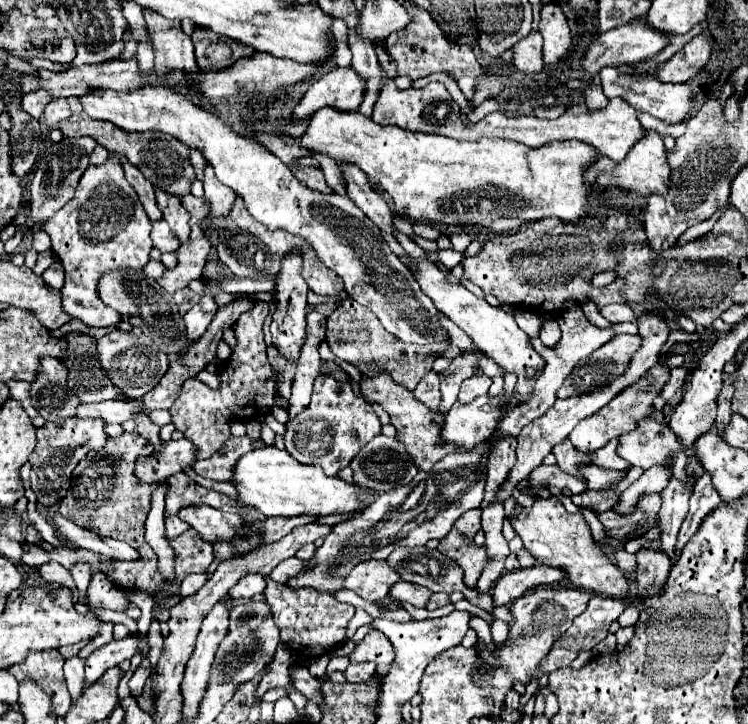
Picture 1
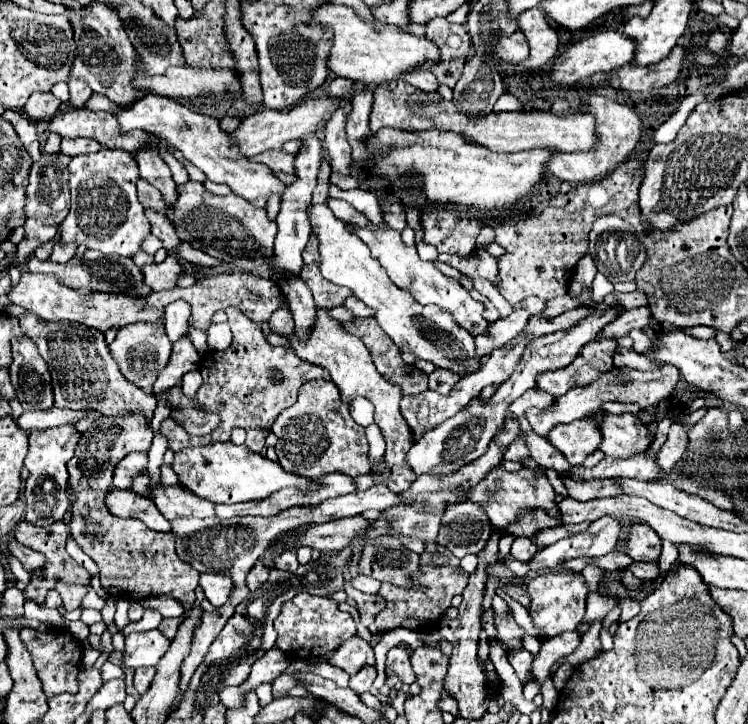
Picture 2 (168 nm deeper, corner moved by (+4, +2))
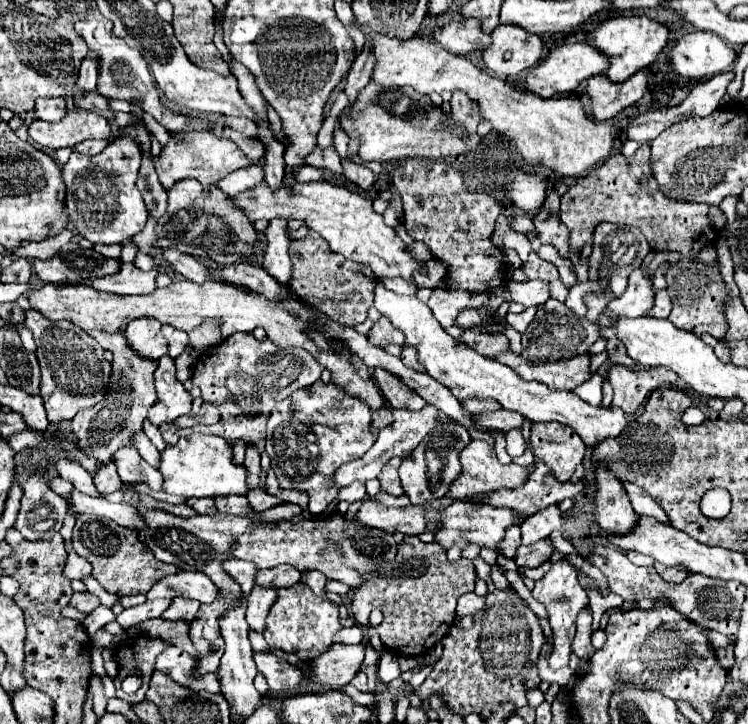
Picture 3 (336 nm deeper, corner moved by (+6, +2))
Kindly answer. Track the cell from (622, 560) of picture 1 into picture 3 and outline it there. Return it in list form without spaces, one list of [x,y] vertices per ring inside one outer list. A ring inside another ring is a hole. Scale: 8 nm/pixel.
[[[656,563],[656,571],[660,573],[662,579],[666,579],[670,583],[680,583],[688,577],[688,571],[684,567],[664,567],[664,565]]]

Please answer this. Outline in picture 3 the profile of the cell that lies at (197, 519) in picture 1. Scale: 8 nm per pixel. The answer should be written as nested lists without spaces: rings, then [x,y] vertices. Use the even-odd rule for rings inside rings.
[[[120,447],[114,455],[112,461],[118,469],[118,475],[124,483],[146,483],[152,491],[160,491],[162,487],[162,475],[156,467],[148,465],[134,447]]]

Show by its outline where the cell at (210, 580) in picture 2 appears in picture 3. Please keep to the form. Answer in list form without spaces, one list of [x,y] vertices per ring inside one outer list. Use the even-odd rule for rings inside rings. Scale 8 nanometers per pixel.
[[[178,571],[154,583],[154,587],[146,593],[146,597],[148,599],[184,597],[184,599],[196,599],[200,603],[212,603],[218,597],[218,587],[208,579],[208,575],[202,575],[200,571]]]

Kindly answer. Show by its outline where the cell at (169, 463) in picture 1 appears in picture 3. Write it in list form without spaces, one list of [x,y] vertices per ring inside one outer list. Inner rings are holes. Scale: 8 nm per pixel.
[[[108,463],[108,467],[102,467],[96,475],[94,475],[94,485],[96,485],[96,491],[100,495],[108,495],[108,493],[114,493],[120,489],[122,481],[116,473],[116,465],[114,463]]]

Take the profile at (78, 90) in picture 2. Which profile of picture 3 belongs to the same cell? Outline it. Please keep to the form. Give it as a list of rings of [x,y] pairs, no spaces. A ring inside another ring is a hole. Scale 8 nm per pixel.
[[[88,55],[80,65],[80,75],[78,75],[76,85],[82,91],[94,91],[96,89],[96,79],[98,79],[98,63]]]

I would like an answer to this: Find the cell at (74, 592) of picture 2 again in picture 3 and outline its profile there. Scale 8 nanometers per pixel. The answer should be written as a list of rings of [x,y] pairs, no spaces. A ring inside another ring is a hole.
[[[74,593],[72,599],[70,599],[70,605],[76,607],[78,611],[90,615],[100,605],[100,601],[98,601],[98,597],[94,597],[90,593]]]

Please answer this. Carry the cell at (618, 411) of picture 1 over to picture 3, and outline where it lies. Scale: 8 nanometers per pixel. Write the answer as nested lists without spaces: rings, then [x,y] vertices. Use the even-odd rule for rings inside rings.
[[[532,423],[530,439],[532,439],[532,451],[536,463],[544,463],[560,483],[566,483],[572,477],[574,469],[578,467],[586,451],[586,445],[582,443],[580,435],[572,427],[566,427],[562,423]]]

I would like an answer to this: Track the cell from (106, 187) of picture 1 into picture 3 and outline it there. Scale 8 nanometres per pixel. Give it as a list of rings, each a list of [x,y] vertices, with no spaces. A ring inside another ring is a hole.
[[[116,137],[102,153],[88,157],[72,153],[64,165],[62,177],[66,183],[66,209],[76,231],[92,243],[122,243],[126,237],[136,235],[144,229],[148,209],[136,189],[136,177],[140,169],[138,143],[134,139]]]

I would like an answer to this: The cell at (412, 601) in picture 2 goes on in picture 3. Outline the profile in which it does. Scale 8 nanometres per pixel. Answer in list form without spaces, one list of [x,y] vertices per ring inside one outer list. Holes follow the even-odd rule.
[[[404,537],[398,543],[396,559],[394,563],[382,565],[382,571],[378,575],[366,575],[364,583],[354,589],[352,599],[350,599],[350,611],[356,623],[368,627],[368,617],[372,609],[380,609],[384,613],[384,621],[376,625],[376,631],[380,635],[382,645],[398,655],[414,657],[414,655],[424,655],[434,647],[452,627],[456,619],[456,601],[460,595],[474,591],[476,585],[476,573],[474,565],[470,559],[460,557],[458,561],[448,561],[446,551],[438,547],[438,543],[422,543],[418,537]]]

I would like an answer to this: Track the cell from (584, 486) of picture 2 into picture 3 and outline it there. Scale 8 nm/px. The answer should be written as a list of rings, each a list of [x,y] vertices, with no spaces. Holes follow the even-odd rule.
[[[624,483],[624,489],[626,489],[626,493],[630,497],[630,503],[632,503],[632,507],[638,515],[650,515],[650,517],[658,519],[660,523],[670,525],[668,515],[662,511],[662,507],[658,507],[658,503],[642,487],[638,487],[634,483]]]

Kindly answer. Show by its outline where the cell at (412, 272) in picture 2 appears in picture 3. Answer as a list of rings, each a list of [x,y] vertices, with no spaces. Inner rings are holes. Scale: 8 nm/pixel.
[[[260,181],[256,187],[230,197],[234,207],[244,211],[244,215],[254,223],[258,219],[286,219],[286,221],[302,221],[308,229],[320,233],[334,253],[344,255],[346,259],[370,265],[378,279],[384,277],[402,277],[410,283],[412,271],[424,271],[422,261],[414,261],[406,251],[406,245],[398,239],[392,227],[388,227],[382,215],[374,213],[372,201],[362,195],[348,191],[342,185],[334,185],[328,181],[310,181],[310,183],[294,183],[294,187],[286,187],[280,183],[278,191],[272,191],[266,181]]]

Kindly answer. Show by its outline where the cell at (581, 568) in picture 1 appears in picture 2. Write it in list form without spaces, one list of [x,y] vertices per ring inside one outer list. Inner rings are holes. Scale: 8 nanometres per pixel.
[[[500,465],[494,467],[476,487],[470,489],[470,501],[478,503],[488,513],[488,517],[492,519],[492,523],[498,529],[506,529],[512,523],[516,523],[516,513],[520,509],[546,509],[548,515],[552,515],[554,519],[560,521],[560,509],[554,499],[556,499],[554,487],[546,479],[544,471],[534,473],[530,469],[522,469],[518,473],[508,473]]]

